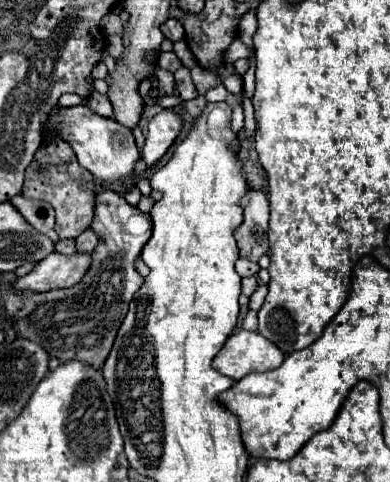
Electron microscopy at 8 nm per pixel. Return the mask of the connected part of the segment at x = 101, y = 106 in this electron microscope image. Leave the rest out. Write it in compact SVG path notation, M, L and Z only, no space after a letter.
M91 86L91 96L89 96L89 100L87 100L87 102L83 102L83 100L81 100L81 104L87 104L93 112L97 112L97 114L101 114L101 116L113 118L113 110L111 110L111 104L109 104L107 96L99 94L93 86Z

